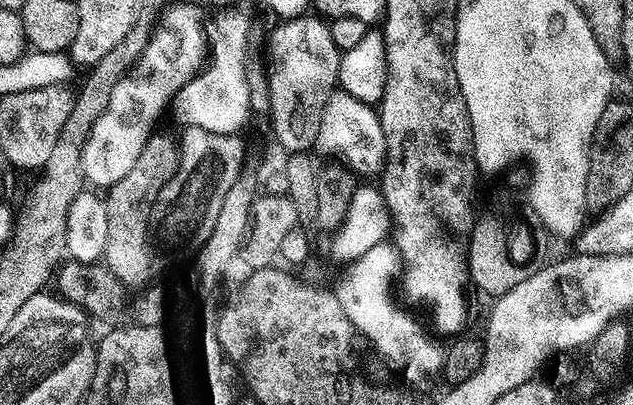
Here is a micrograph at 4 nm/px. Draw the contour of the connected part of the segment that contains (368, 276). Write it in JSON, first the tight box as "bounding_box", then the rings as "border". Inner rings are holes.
{"bounding_box":[334,248,443,374],"border":[[[378,248],[367,251],[360,259],[350,261],[344,268],[337,286],[334,285],[335,297],[349,318],[352,327],[363,337],[367,336],[374,346],[388,359],[388,363],[395,368],[401,366],[411,366],[413,360],[413,370],[411,374],[425,374],[425,370],[433,371],[433,366],[442,367],[443,354],[440,347],[431,348],[427,346],[425,338],[419,334],[419,330],[411,324],[414,315],[408,320],[403,320],[406,311],[397,308],[393,302],[385,303],[381,298],[387,294],[387,284],[385,282],[385,268],[387,266],[384,249]]]}

